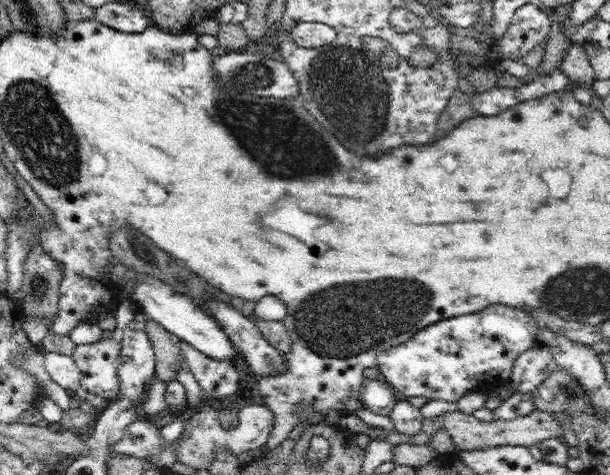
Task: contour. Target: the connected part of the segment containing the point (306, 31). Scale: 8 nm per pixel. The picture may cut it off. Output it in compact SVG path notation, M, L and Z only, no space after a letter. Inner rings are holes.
M315 21L297 22L289 30L295 44L305 49L317 49L330 44L337 38L337 31L328 24Z

